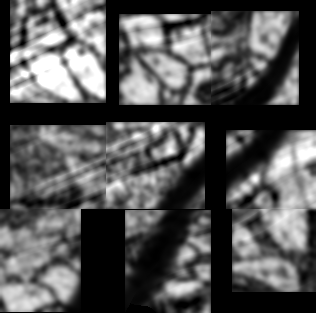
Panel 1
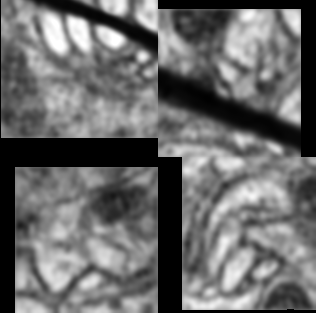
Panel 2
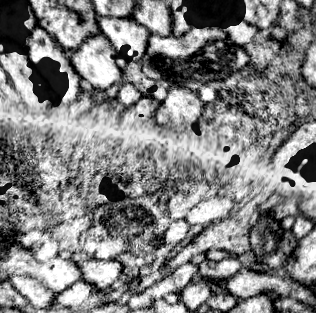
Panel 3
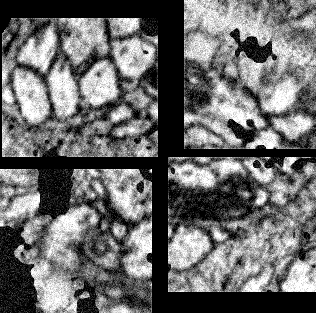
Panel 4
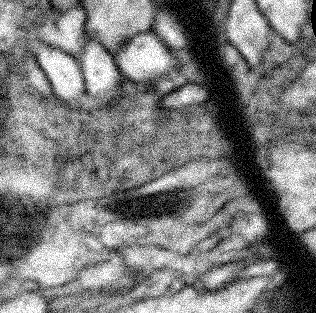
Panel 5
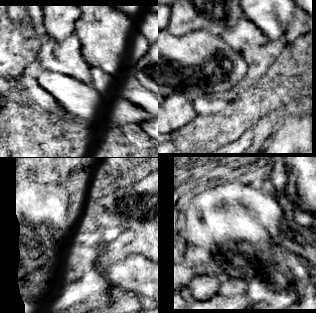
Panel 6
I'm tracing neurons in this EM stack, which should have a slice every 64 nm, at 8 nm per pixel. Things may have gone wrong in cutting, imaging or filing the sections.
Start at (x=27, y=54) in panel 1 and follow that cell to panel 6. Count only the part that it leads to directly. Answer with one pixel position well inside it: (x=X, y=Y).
(x=80, y=96)

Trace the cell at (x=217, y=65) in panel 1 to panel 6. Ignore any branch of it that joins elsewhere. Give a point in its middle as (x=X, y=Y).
(x=205, y=66)

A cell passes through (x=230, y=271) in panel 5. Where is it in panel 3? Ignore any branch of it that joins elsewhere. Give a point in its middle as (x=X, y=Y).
(x=195, y=294)

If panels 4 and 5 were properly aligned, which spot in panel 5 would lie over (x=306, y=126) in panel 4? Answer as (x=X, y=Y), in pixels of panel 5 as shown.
(x=138, y=256)

